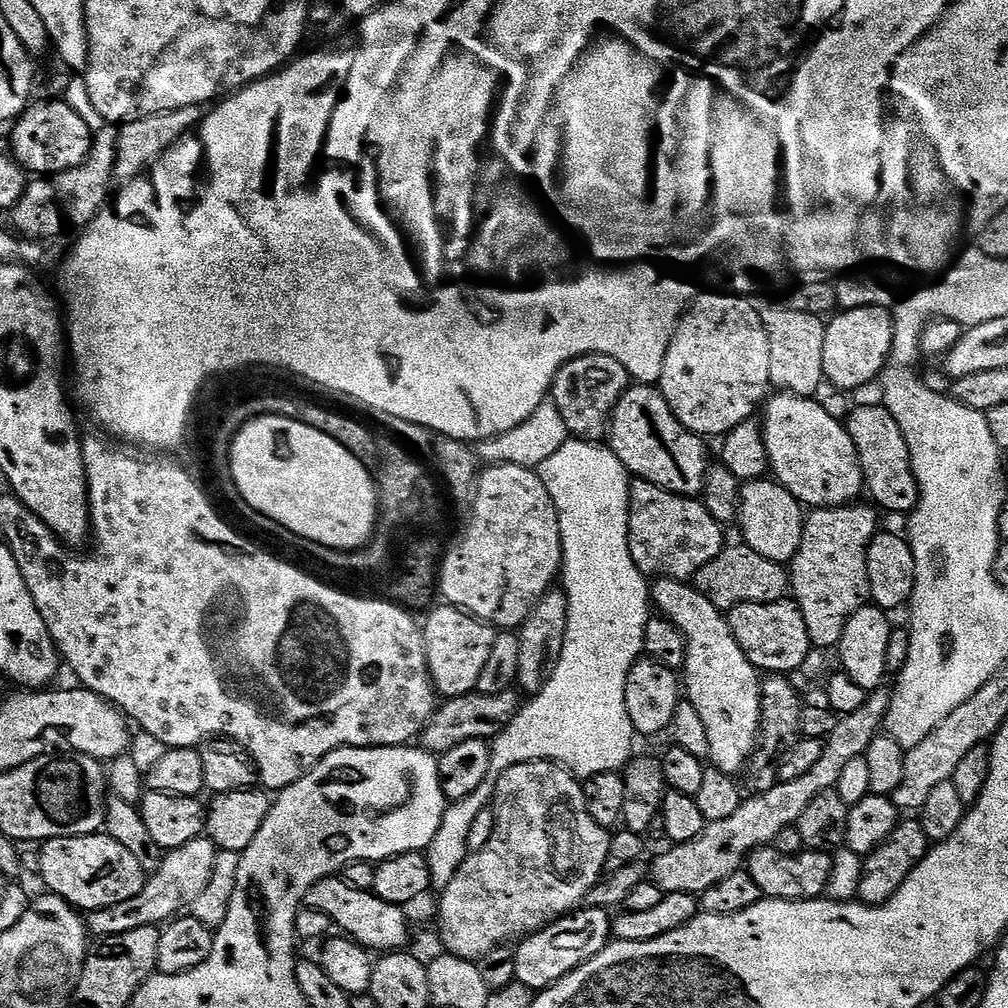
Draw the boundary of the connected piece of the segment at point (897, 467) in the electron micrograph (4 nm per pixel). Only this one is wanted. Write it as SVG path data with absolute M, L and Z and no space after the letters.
M880 402L860 404L849 414L846 427L858 450L864 487L867 495L872 495L871 503L877 509L885 508L888 512L912 513L920 500L920 491L918 482L914 478L906 438L902 438L902 430L898 430L898 422L894 422L894 414L890 414L890 410L886 410Z

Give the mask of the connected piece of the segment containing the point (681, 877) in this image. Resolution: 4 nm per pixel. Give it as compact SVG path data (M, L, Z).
M881 686L868 693L866 702L854 710L854 714L841 716L837 719L834 730L824 740L822 758L814 762L814 770L806 770L802 778L794 778L794 782L785 784L776 782L771 788L757 791L757 796L745 799L730 814L730 818L722 818L722 822L708 824L694 838L685 844L672 844L669 852L664 852L650 864L650 879L665 892L705 892L714 882L722 882L722 878L730 878L730 874L741 871L745 867L750 853L755 848L771 845L774 838L782 830L793 827L796 819L826 790L835 788L838 778L842 778L842 770L851 760L864 755L870 742L881 735L884 719L890 710L892 693L887 687Z

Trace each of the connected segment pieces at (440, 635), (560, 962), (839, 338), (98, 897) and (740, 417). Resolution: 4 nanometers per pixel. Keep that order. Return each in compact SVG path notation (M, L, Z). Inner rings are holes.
M433 607L427 613L428 621L423 621L422 631L424 653L428 663L428 673L432 676L432 686L441 697L451 698L476 691L478 677L481 676L490 658L490 646L494 646L498 632L491 624L477 620L459 608L443 607Z
M581 907L579 910L544 925L539 932L524 937L515 945L515 983L525 984L533 990L543 990L557 984L575 968L581 968L610 943L613 917L605 909Z
M878 306L840 310L827 321L822 342L825 381L844 392L864 388L883 373L892 353L892 312Z
M106 834L54 838L43 841L39 848L40 876L48 887L45 889L85 913L134 898L134 894L142 890L146 879L142 866L138 866L130 850Z
M704 294L689 307L688 311L680 317L680 320L676 324L676 332L672 335L672 341L666 350L666 362L662 362L662 378L658 385L660 393L666 398L670 410L678 418L678 422L682 422L682 426L686 426L686 430L690 430L701 438L709 438L708 436L724 438L744 420L753 419L757 415L758 409L765 403L772 382L770 378L770 342L766 338L766 330L762 326L762 318L760 317L757 305L752 305L748 301L748 298L745 298L743 295L727 295L707 296L707 294Z

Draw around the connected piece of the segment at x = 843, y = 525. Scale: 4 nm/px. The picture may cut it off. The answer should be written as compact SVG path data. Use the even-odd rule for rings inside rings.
M853 502L841 508L809 511L800 548L790 561L790 592L794 603L800 607L806 630L817 649L835 649L848 619L870 600L868 547L878 533L878 512L875 507L865 504Z

